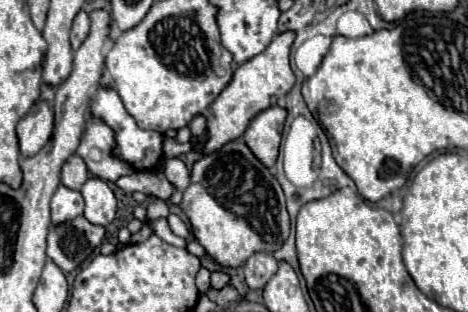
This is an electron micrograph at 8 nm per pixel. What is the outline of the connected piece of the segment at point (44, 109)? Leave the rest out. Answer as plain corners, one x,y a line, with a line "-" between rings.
38,102
18,122
16,136
22,156
34,156
50,140
54,128
54,114
46,102

